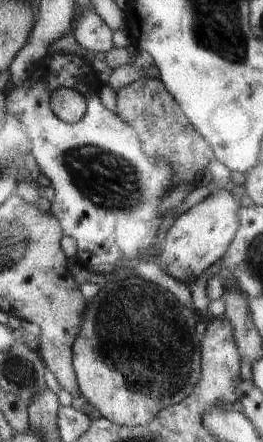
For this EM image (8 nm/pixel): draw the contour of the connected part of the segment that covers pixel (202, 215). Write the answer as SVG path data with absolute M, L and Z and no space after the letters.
M224 188L179 217L163 240L162 254L158 257L161 266L179 280L190 283L222 257L226 257L242 227L242 198Z

